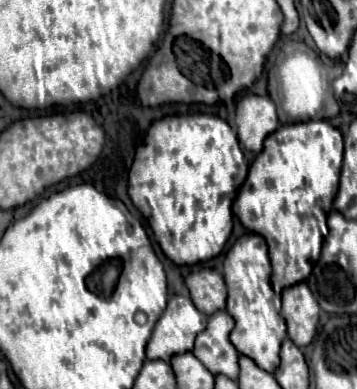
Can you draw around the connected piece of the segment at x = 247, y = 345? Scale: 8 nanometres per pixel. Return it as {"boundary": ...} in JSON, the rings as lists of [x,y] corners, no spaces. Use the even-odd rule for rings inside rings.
{"boundary":[[[246,233],[236,239],[224,259],[224,281],[228,287],[226,311],[236,321],[230,341],[238,353],[250,357],[260,369],[272,373],[280,363],[280,343],[286,337],[286,323],[280,315],[280,295],[274,293],[270,283],[272,267],[264,237],[258,233]]]}

